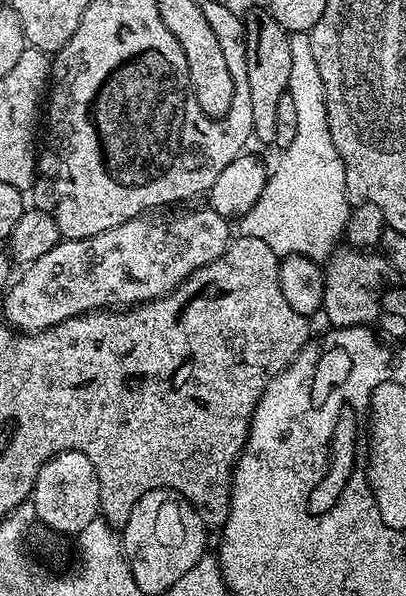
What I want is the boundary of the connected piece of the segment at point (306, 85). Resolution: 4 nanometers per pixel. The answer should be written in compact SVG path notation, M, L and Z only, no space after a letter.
M294 33L291 34L291 39L290 83L288 84L287 93L294 99L294 108L296 108L296 118L298 119L298 132L294 135L294 140L290 142L290 147L286 147L279 154L280 158L277 159L276 166L271 166L266 187L262 187L262 195L258 195L258 203L254 203L254 207L250 207L250 211L246 211L246 215L239 218L239 232L246 237L262 239L262 243L266 243L266 247L270 247L270 251L274 251L277 257L281 259L288 256L306 256L314 262L324 263L336 252L338 246L341 244L342 238L345 236L345 225L350 212L350 202L348 192L346 191L346 167L342 163L342 159L338 155L338 147L334 147L334 139L330 135L330 123L328 122L326 99L324 98L326 95L326 87L322 87L322 75L318 72L317 61L314 60L314 47L310 47L310 36L307 33Z

